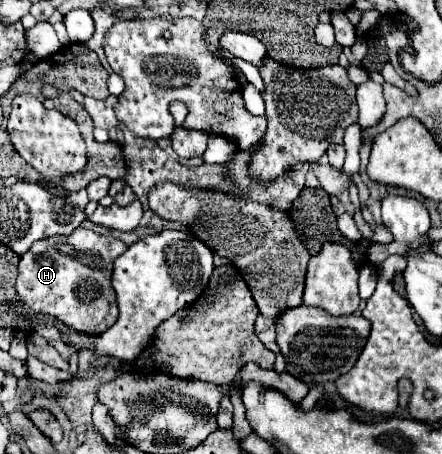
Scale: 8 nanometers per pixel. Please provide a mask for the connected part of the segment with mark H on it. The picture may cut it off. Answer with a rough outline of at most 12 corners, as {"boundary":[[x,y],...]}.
{"boundary":[[82,227],[20,259],[18,299],[74,331],[118,319],[122,241]]}

